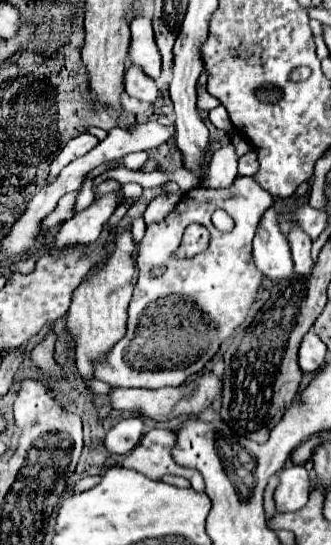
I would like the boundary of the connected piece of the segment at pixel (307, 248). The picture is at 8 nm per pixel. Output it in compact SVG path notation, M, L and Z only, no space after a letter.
M293 225L287 239L289 239L289 245L291 245L291 253L293 253L295 273L309 275L311 267L313 267L313 259L311 259L311 243L313 241L311 241L311 237L303 229Z

